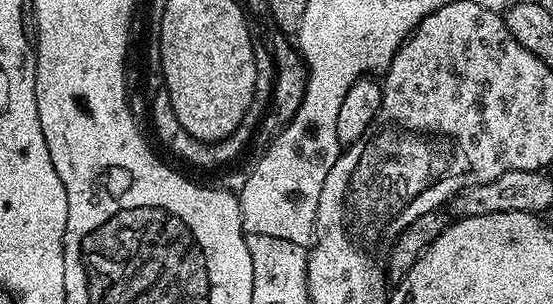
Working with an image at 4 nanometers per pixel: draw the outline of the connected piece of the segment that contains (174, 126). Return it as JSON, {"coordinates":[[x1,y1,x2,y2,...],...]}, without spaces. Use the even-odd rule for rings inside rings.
{"coordinates":[[259,33,252,34,251,40,253,41,253,57,257,61,257,85,255,86,255,96,249,105,249,109,245,113,245,117,241,121,241,125,229,137,218,139,216,143,206,143,197,137,193,137,189,133,185,133,185,129,181,129,181,121,177,121,177,113,173,113,173,105,169,101,166,90,156,91,155,94,150,96,149,100,151,100,151,123,153,126,155,126,155,135,160,139,161,142,164,143,165,146,168,147,169,150,172,151,173,154,176,155,177,158,180,159,181,162,188,163,188,165,191,167,200,167,200,169,203,171,211,171,214,169,214,167,224,166,223,168,226,168,228,165,231,165,226,165,226,163,233,162,234,159,242,153,243,146,245,146,247,142,249,144,252,142,255,128,259,126,260,119,263,118,269,107,271,84,275,77,275,60,271,54,270,46,268,46,268,44,265,42,265,39,262,39,262,37,259,36]]}

